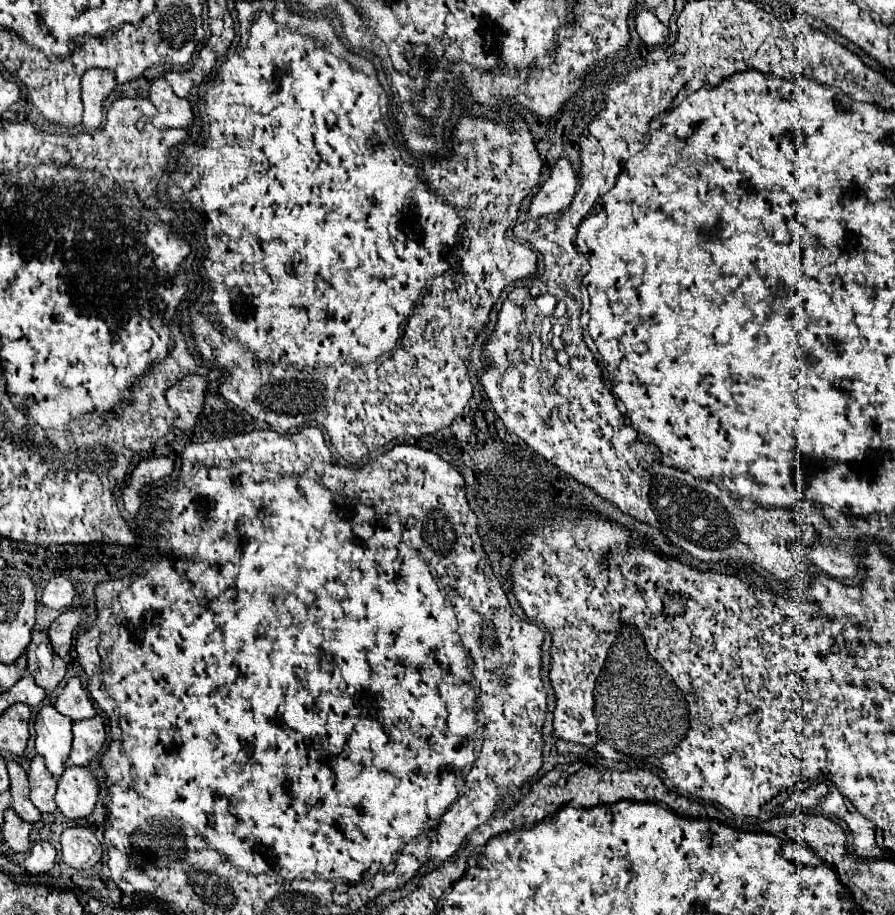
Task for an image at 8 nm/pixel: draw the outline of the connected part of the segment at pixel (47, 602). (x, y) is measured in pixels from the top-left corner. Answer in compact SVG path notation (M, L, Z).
M58 576L46 584L46 588L42 592L42 602L44 602L44 606L54 608L54 610L68 610L74 604L74 594L76 594L74 584L70 580Z

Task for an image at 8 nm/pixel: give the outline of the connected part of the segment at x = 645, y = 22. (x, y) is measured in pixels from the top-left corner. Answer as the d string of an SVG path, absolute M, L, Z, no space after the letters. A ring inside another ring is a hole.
M642 10L636 16L636 32L640 34L640 38L646 46L658 46L658 44L662 46L670 38L668 26L664 26L650 10Z

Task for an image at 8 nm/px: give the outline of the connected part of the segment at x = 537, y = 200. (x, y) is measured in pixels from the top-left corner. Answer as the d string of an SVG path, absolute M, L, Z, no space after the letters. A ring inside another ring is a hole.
M558 158L550 178L544 182L544 186L530 204L530 218L540 218L546 214L556 216L566 210L576 194L576 186L578 176L572 162L568 158Z

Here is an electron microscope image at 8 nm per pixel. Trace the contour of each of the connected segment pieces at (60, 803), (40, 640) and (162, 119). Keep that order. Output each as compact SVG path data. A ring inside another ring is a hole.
M66 768L58 782L56 806L66 818L78 820L92 814L98 794L100 784L90 768Z
M32 632L32 642L26 650L28 672L36 678L38 686L46 692L54 692L66 674L66 662L50 648L46 632Z
M156 78L150 88L150 100L156 106L152 124L156 128L190 128L194 124L194 112L186 98L172 92L164 78Z

